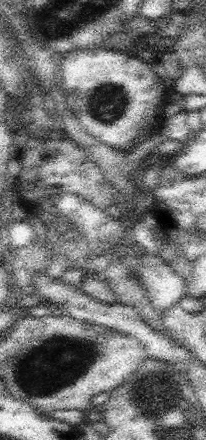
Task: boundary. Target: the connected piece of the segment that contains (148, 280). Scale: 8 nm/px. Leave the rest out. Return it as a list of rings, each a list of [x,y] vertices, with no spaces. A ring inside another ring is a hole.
[[[142,253],[140,258],[144,266],[137,275],[138,279],[145,285],[154,311],[162,317],[186,297],[188,285],[161,256]]]

